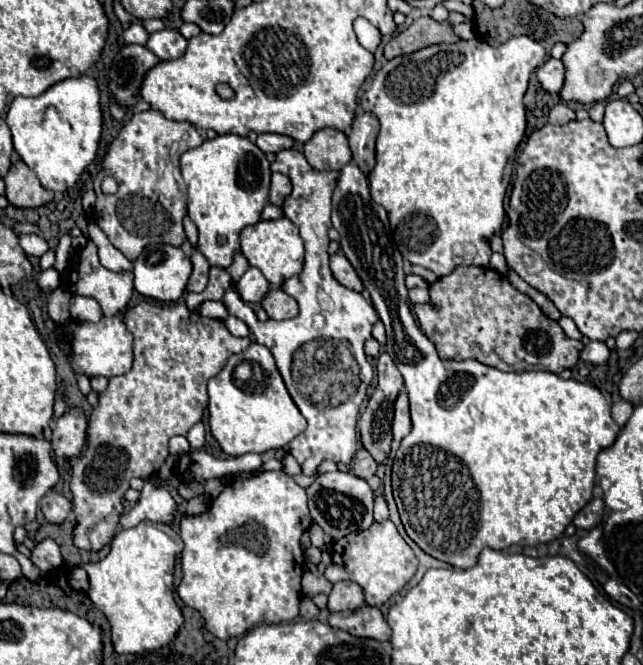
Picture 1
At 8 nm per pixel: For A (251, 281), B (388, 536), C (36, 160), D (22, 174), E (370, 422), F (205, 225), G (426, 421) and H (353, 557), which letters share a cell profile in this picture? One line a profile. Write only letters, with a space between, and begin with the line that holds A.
A
B H
C
D
E
F
G

